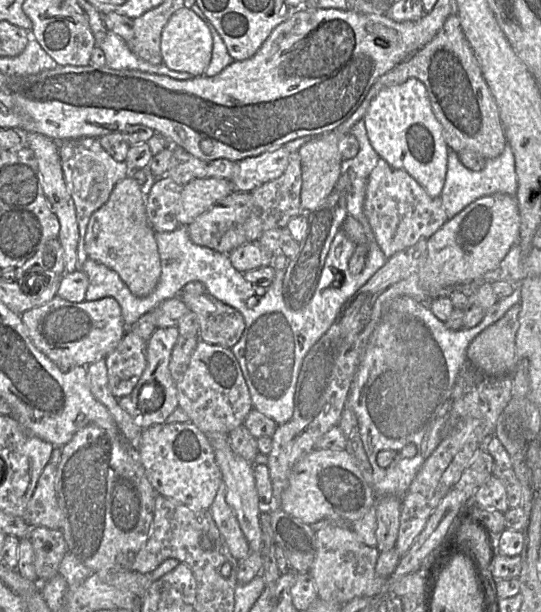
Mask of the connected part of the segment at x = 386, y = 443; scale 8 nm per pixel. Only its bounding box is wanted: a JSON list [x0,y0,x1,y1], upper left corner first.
[346,285,520,499]

